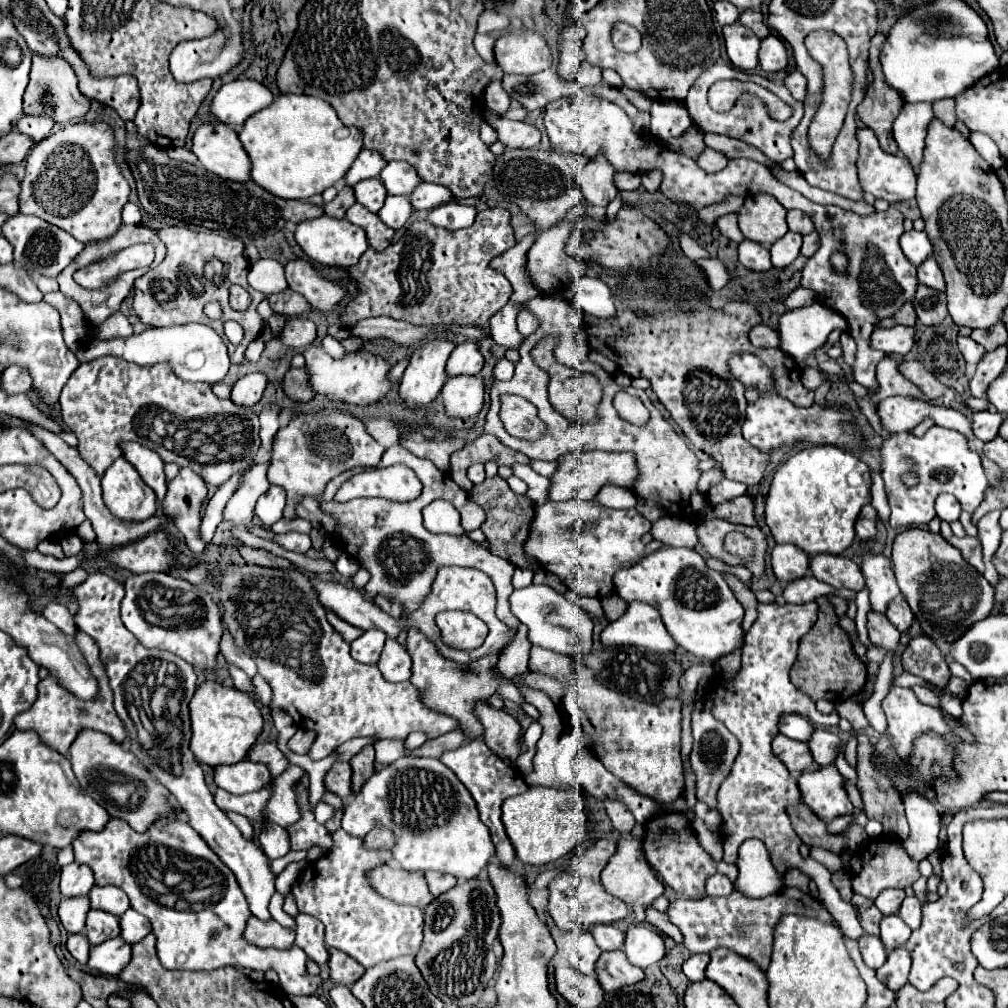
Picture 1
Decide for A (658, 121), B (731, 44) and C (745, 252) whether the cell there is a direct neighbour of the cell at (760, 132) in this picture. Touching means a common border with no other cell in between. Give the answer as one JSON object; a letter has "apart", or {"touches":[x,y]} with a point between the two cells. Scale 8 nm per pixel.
{"A":{"touches":[689,113]},"B":{"touches":[741,69]},"C":"apart"}

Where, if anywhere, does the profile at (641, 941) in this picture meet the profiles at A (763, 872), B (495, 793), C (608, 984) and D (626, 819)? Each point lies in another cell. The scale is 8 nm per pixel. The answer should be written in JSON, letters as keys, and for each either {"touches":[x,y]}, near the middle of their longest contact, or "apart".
{"A":"apart","B":"apart","C":{"touches":[630,961]},"D":"apart"}

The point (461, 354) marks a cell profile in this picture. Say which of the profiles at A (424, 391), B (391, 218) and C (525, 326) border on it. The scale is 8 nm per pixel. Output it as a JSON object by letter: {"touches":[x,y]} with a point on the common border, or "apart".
{"A":{"touches":[446,361]},"B":"apart","C":"apart"}

